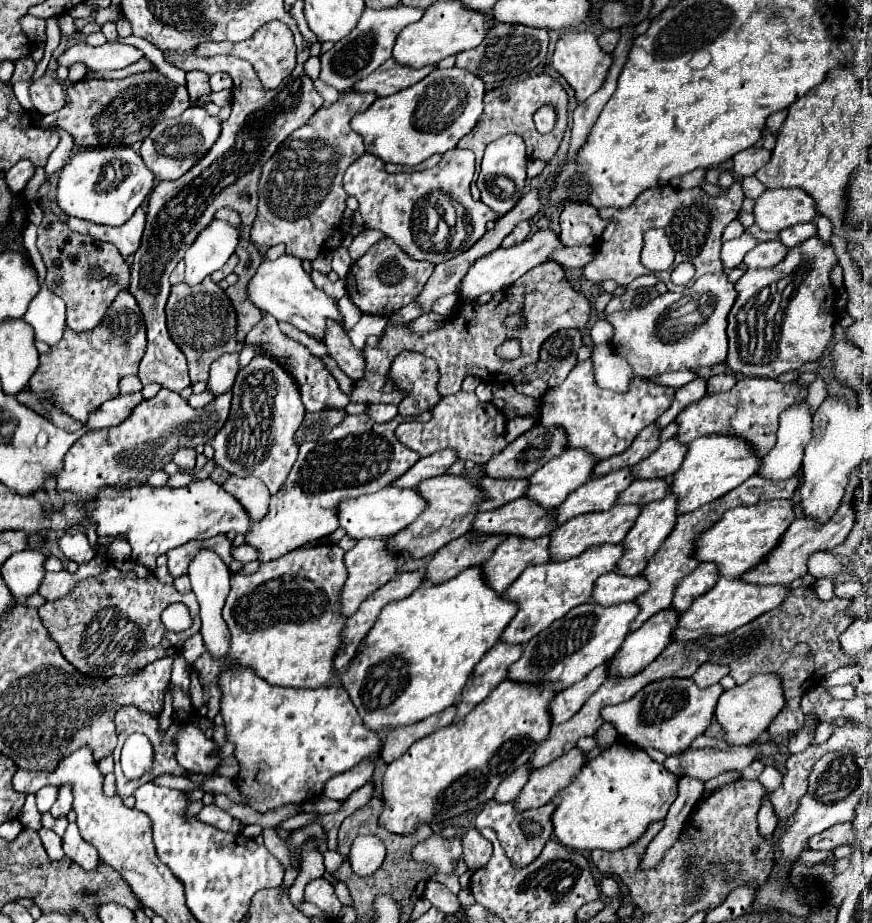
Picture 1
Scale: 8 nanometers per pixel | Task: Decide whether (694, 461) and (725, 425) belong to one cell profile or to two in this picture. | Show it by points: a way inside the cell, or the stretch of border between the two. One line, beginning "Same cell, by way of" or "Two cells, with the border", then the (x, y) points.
Two cells, with the border (687, 446), (694, 442), (694, 439), (719, 434), (720, 437), (743, 439), (747, 446), (751, 446), (752, 453), (760, 459)

